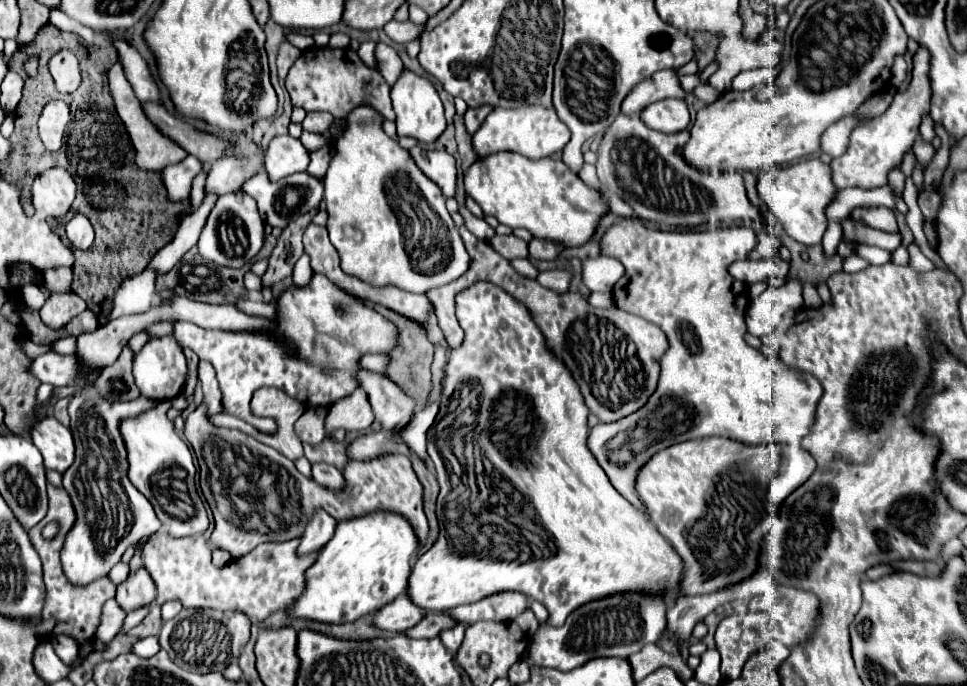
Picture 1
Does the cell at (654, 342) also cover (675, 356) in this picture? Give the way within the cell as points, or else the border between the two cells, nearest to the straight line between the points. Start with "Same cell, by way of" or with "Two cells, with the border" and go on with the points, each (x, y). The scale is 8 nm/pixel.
Two cells, with the border (655, 390), (661, 371), (660, 359), (662, 355), (665, 355), (669, 347), (668, 338), (664, 331), (655, 323), (650, 323), (647, 319), (629, 312)

